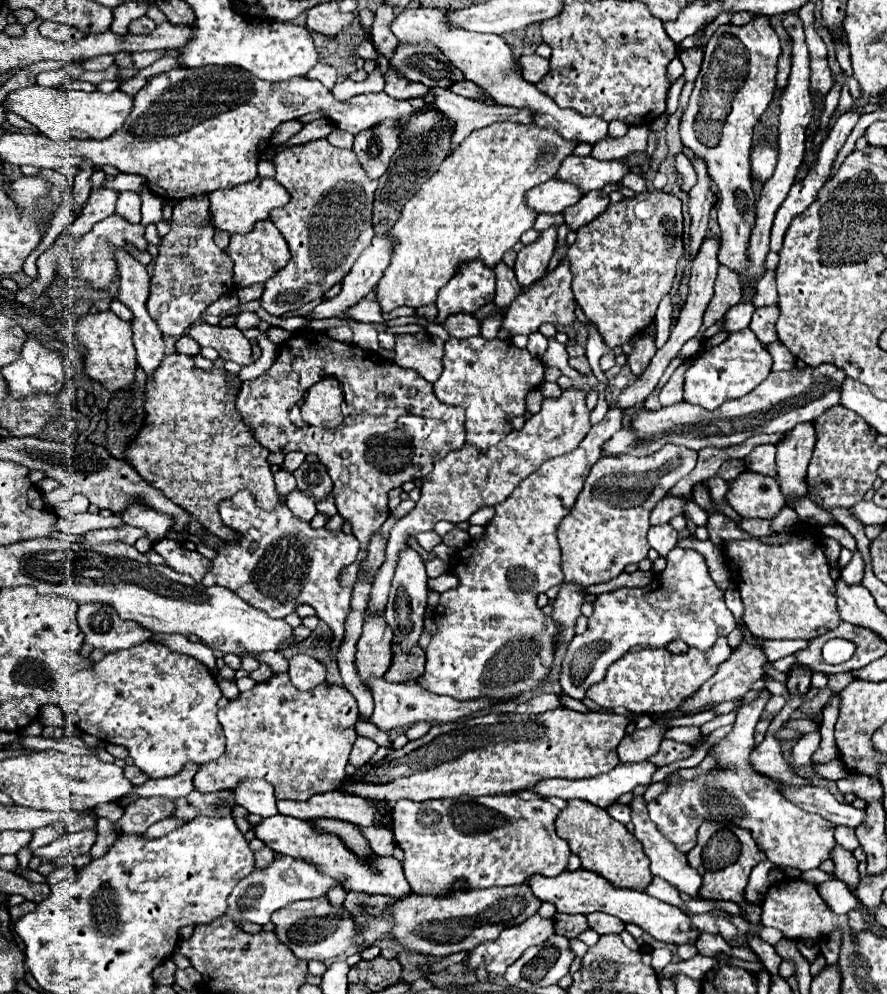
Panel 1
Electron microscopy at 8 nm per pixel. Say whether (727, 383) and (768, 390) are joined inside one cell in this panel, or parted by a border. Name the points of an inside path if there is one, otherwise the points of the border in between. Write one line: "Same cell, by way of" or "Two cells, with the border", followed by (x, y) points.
Two cells, with the border (716, 409), (724, 404), (726, 400), (741, 398), (748, 394), (748, 392), (752, 392), (756, 386), (759, 386), (766, 380), (772, 371)

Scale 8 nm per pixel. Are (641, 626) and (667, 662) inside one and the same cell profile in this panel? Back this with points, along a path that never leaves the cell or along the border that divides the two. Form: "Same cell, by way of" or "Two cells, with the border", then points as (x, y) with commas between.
Two cells, with the border (607, 672), (608, 668), (613, 663), (616, 663), (616, 660), (622, 659), (622, 656), (633, 647), (639, 645), (652, 648), (666, 647)

